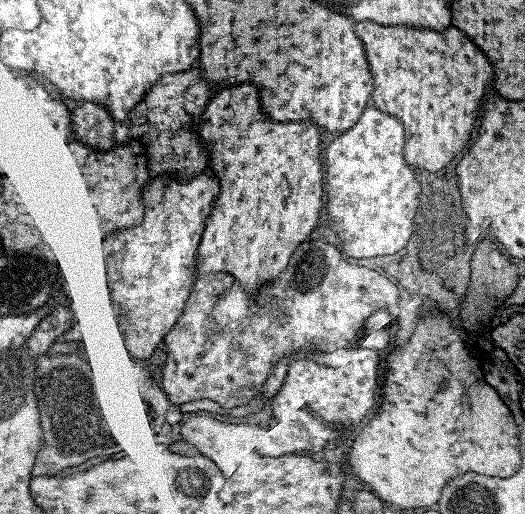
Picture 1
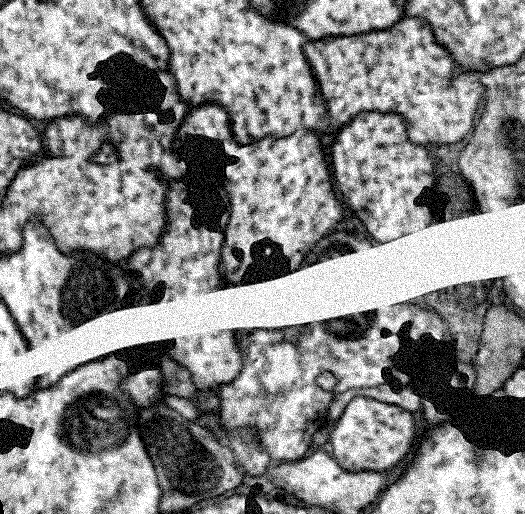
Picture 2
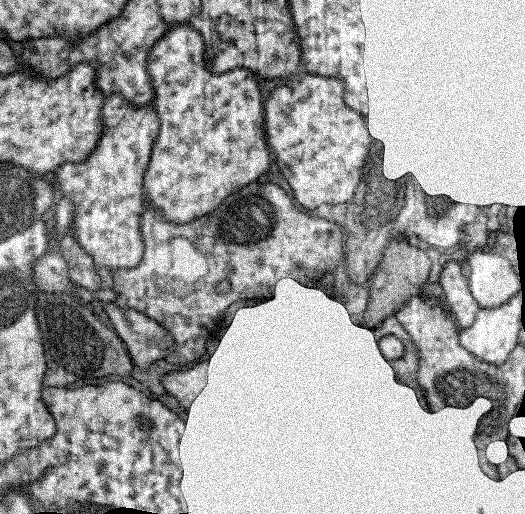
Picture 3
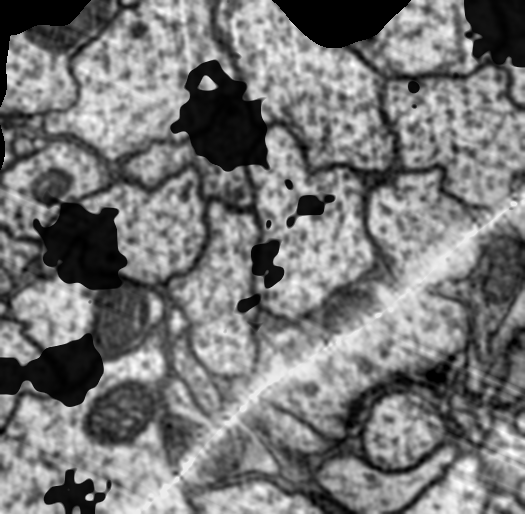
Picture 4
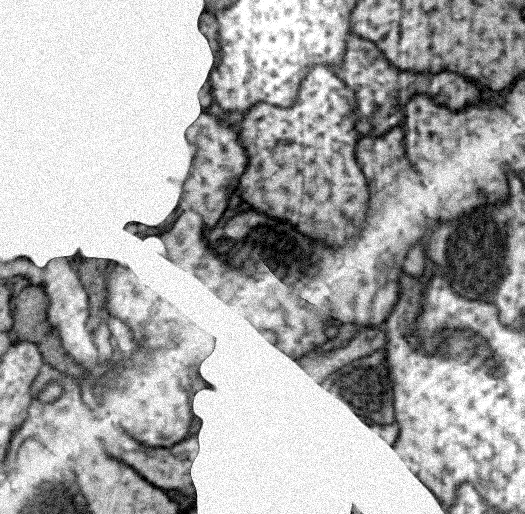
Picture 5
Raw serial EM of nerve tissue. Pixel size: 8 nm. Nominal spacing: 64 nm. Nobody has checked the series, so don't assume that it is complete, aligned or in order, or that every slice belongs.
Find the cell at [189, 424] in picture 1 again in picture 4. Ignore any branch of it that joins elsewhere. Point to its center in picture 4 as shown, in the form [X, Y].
[372, 493]

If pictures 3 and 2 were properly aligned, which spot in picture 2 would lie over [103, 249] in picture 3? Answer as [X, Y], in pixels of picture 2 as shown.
[205, 361]

